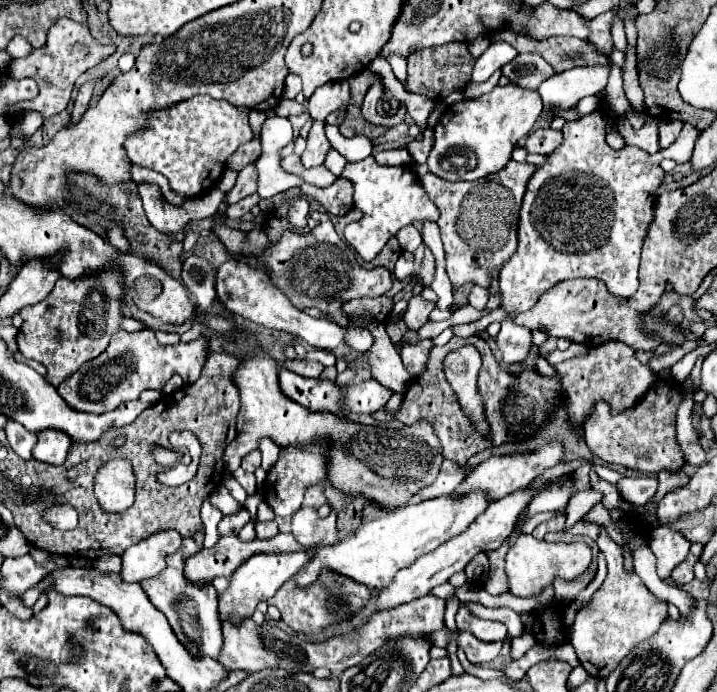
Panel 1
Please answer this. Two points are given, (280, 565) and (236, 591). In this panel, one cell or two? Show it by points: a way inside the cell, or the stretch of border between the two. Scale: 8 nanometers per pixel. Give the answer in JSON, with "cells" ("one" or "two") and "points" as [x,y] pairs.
{"cells":"one","points":[[262,578]]}

